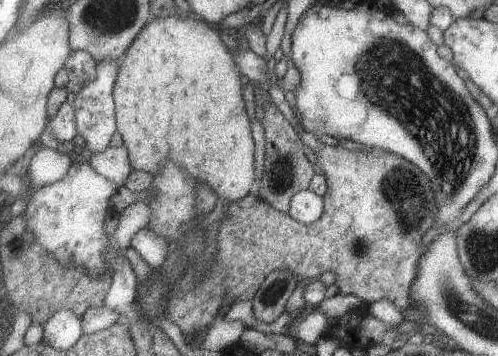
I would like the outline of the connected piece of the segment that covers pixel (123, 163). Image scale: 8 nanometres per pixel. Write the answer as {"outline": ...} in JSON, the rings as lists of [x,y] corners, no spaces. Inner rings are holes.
{"outline":[[[125,145],[118,148],[109,146],[100,154],[86,154],[86,160],[90,161],[100,174],[115,180],[119,188],[126,185],[127,178],[134,170],[130,151]]]}

